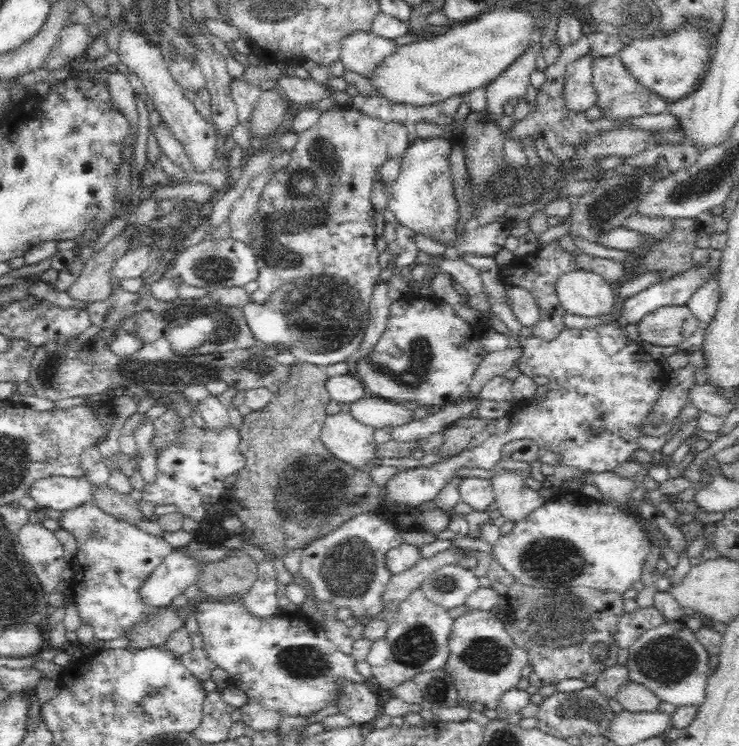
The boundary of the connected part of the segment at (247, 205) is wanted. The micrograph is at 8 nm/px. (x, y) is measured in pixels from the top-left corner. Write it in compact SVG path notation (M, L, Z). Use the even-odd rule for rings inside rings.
M263 172L257 177L252 177L241 197L233 202L228 219L232 229L232 238L239 239L244 243L249 242L249 221L256 210L256 202L260 198L260 192L270 177L272 177L271 172Z

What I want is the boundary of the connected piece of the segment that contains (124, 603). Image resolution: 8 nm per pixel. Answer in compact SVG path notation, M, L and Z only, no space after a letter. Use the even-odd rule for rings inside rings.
M90 501L62 510L59 522L60 528L73 534L77 542L77 553L70 563L75 571L75 577L70 581L71 593L82 623L94 629L95 639L108 641L120 638L137 619L144 619L159 610L142 606L138 602L137 591L141 583L175 550L164 538L114 518Z

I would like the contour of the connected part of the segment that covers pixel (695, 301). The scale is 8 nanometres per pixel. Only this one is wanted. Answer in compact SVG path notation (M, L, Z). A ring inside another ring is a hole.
M708 276L702 286L698 286L688 299L687 307L692 314L702 322L710 322L716 312L716 306L720 298L720 287L715 276Z

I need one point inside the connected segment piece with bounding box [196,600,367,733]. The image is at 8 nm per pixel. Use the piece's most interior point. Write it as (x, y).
(285, 666)

